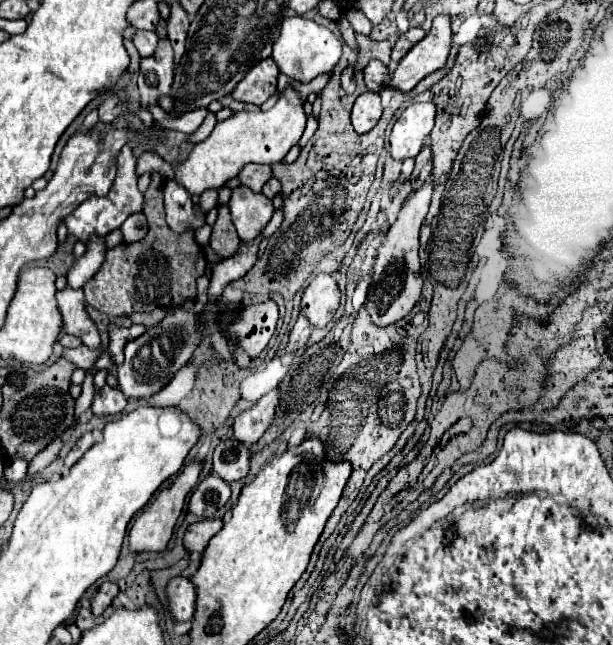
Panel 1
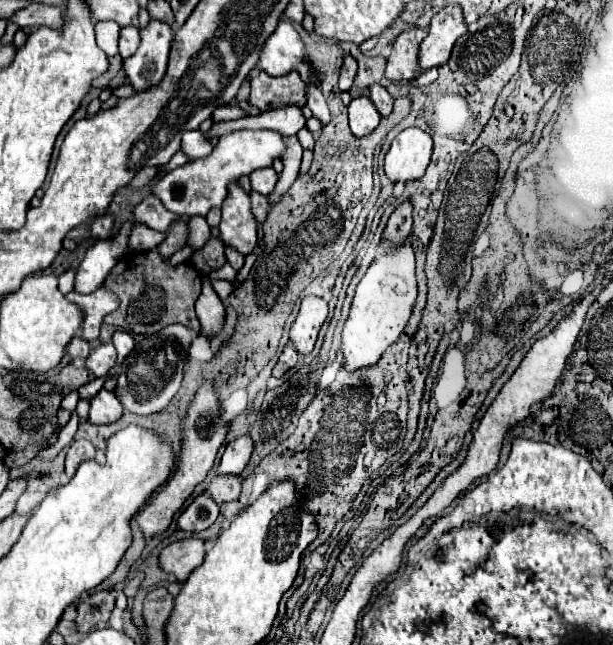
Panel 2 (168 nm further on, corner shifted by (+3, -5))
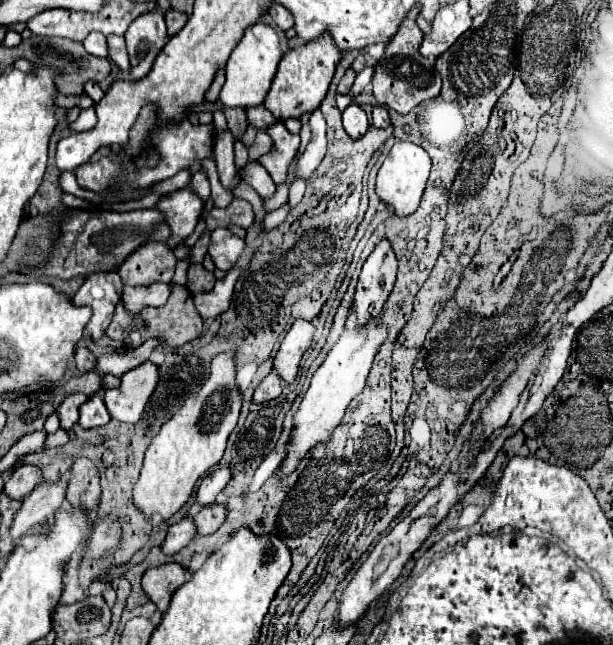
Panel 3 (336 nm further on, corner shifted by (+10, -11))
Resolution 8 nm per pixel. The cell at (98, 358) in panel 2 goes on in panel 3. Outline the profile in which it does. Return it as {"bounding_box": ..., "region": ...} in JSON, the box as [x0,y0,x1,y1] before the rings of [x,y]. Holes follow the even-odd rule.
{"bounding_box":[94,341,160,377],"region":[[[146,341],[138,349],[126,349],[126,353],[116,353],[116,351],[114,353],[104,353],[104,355],[98,357],[94,371],[100,377],[102,375],[108,375],[108,373],[120,377],[128,369],[134,369],[138,363],[144,363],[150,357],[150,353],[152,353],[152,349],[156,345],[160,345],[160,343],[158,341]]]}

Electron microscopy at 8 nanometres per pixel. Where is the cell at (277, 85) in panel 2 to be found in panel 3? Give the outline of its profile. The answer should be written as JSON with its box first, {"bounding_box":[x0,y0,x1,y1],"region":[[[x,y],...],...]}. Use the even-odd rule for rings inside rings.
{"bounding_box":[262,35,340,121],"region":[[[322,35],[320,39],[310,41],[304,47],[296,47],[296,49],[288,51],[280,61],[274,83],[272,83],[270,91],[266,93],[262,105],[278,121],[300,117],[304,113],[318,109],[318,105],[322,103],[322,99],[328,91],[328,85],[330,85],[330,79],[332,79],[334,69],[338,65],[338,59],[340,59],[340,51],[328,35]]]}

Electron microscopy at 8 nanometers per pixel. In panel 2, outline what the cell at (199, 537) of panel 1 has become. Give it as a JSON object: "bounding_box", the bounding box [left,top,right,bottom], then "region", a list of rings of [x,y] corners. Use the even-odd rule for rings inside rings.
{"bounding_box":[159,539,205,583],"region":[[[183,539],[167,545],[159,553],[159,567],[173,575],[177,583],[183,583],[189,573],[203,563],[205,543],[201,539]]]}

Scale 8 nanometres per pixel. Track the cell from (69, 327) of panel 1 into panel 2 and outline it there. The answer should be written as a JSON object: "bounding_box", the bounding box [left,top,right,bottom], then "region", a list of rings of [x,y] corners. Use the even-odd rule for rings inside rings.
{"bounding_box":[65,287,119,341],"region":[[[99,287],[97,291],[89,293],[89,295],[81,295],[71,291],[69,295],[65,295],[71,303],[79,305],[85,311],[85,319],[83,319],[83,337],[87,341],[93,341],[99,337],[99,329],[103,325],[103,319],[107,313],[115,311],[119,301],[117,295],[105,287]]]}

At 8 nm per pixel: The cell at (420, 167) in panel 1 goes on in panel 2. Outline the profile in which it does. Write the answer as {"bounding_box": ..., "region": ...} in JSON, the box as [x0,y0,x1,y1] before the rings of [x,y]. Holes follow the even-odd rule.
{"bounding_box":[383,201,413,245],"region":[[[405,201],[389,217],[387,227],[383,231],[383,241],[389,245],[397,245],[397,241],[405,241],[405,237],[411,237],[411,223],[413,223],[411,201]]]}

